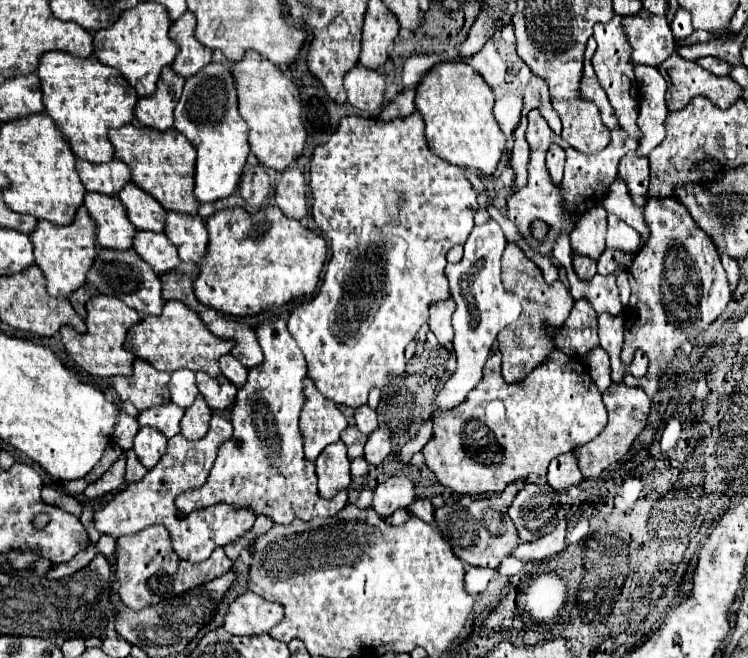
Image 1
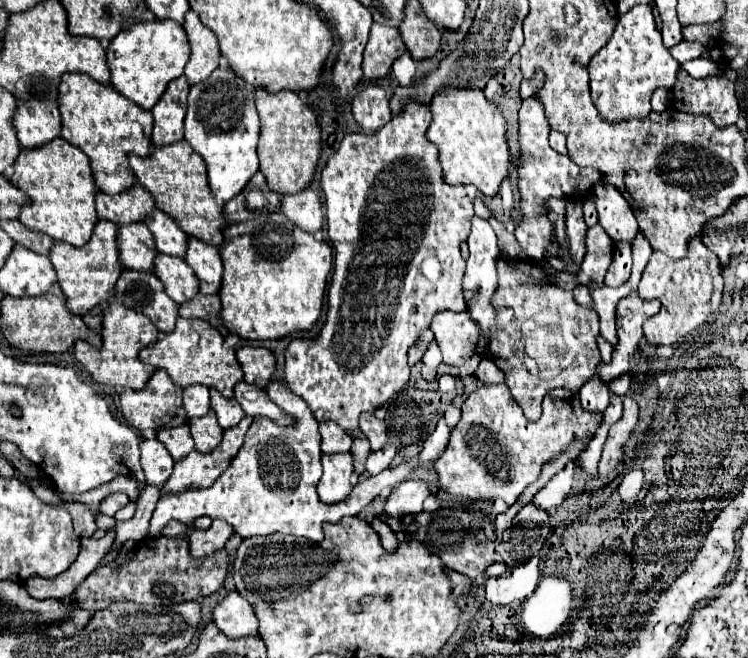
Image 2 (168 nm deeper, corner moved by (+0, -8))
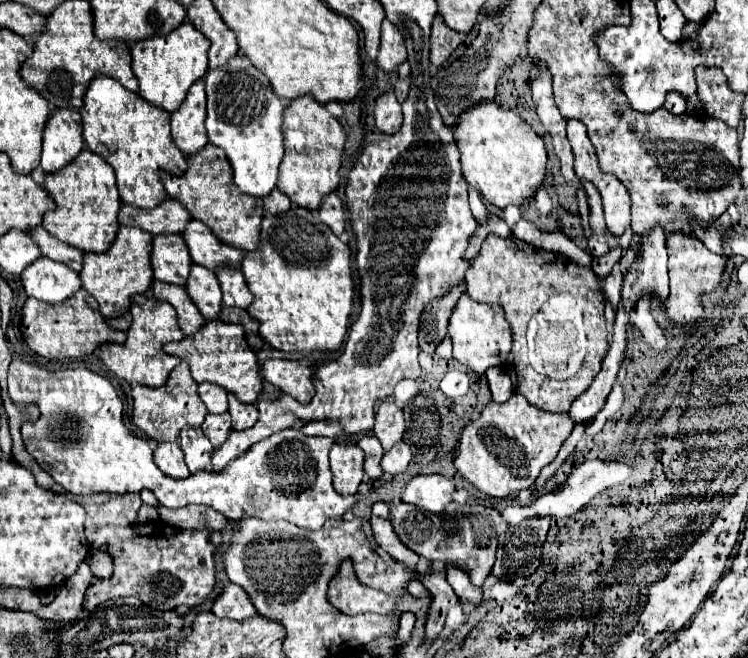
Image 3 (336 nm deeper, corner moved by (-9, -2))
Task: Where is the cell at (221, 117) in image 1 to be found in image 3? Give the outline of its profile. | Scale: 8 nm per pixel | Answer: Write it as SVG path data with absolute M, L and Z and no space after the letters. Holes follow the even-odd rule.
M235 55L227 65L213 69L207 81L207 119L209 143L221 147L233 169L233 183L247 195L265 197L277 185L277 169L283 159L281 113L283 101L273 93L269 79L253 67L245 55Z

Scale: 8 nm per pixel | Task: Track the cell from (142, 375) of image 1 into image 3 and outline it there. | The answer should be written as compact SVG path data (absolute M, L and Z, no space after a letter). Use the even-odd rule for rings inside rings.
M179 363L165 385L161 387L145 387L135 385L133 387L133 423L151 439L157 441L175 441L179 437L179 431L185 425L199 427L207 415L207 409L203 401L197 395L197 383L193 381L187 363Z

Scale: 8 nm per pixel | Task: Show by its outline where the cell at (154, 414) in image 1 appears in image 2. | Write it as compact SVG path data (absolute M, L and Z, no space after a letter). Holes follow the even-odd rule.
M188 425L158 431L158 441L162 441L166 445L166 449L170 451L170 455L172 455L174 461L184 459L194 449L194 441L190 437Z

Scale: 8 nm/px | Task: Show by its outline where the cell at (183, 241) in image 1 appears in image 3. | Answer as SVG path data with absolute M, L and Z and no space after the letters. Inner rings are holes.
M221 265L215 269L215 275L223 291L223 305L247 309L247 305L251 303L251 293L243 281L241 271L233 269L231 265Z

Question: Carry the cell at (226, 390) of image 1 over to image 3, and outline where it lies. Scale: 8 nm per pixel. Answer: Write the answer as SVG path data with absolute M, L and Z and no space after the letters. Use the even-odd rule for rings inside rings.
M227 393L229 399L229 413L233 419L233 429L247 429L255 425L257 421L257 405L255 403L241 403L231 393Z

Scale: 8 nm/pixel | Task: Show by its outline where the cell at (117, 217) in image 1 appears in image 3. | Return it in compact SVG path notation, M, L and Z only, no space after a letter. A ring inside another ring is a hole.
M153 235L151 243L151 267L155 273L155 279L167 281L173 285L185 285L189 267L191 267L191 255L187 253L187 247L183 245L181 235Z

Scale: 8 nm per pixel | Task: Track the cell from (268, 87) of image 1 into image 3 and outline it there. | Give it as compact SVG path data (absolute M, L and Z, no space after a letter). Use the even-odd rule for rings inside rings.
M311 95L297 97L283 109L283 147L285 155L279 165L279 191L283 191L291 203L307 209L317 209L325 193L337 189L341 177L341 155L345 147L345 131L341 123Z

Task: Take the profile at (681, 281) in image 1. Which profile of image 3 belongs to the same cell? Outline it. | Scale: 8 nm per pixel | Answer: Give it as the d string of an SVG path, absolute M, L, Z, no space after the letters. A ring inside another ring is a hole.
M672 232L668 233L666 237L671 295L665 301L665 313L675 327L683 327L683 325L691 325L691 323L699 321L699 317L703 315L701 295L711 293L719 287L723 271L725 271L725 257L709 251L695 236Z

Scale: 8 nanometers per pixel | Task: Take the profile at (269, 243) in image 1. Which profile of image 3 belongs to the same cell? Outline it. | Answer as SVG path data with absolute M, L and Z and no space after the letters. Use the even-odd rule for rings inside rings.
M291 207L289 211L281 213L281 215L265 215L263 223L261 223L261 241L259 241L259 249L257 251L249 251L243 261L241 261L241 271L243 277L247 281L249 291L253 293L253 303L247 307L247 313L259 321L259 337L269 343L271 347L283 349L283 351L337 351L345 339L347 327L349 327L349 315L351 315L351 307L353 307L353 277L351 277L351 251L349 247L331 233L331 229L327 229L327 225L323 225L323 221L319 221L319 215L311 209L305 207Z

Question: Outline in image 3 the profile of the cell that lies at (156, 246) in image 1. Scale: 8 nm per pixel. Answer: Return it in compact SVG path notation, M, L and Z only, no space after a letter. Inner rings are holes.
M191 263L185 291L193 299L193 303L199 307L205 319L217 319L217 313L221 309L221 289L211 269Z

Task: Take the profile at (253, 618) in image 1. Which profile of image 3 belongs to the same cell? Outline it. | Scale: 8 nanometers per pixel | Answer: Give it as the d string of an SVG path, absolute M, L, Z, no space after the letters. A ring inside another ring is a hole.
M229 583L223 589L223 593L215 599L211 611L217 617L229 617L229 619L245 619L245 617L257 615L255 605L249 601L243 587L235 585L235 583Z

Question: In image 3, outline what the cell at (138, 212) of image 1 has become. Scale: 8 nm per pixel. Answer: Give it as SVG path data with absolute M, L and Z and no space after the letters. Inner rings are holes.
M199 219L187 221L187 227L181 235L185 239L189 253L191 253L191 259L197 265L203 265L207 269L215 269L223 263L239 267L239 261L243 259L241 249L229 247L229 245L221 243L219 239L215 239L211 229L207 229L207 225L201 223Z

